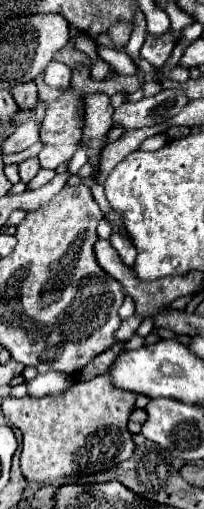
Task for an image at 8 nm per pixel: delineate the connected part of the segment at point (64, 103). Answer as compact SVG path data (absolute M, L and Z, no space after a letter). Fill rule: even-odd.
M40 74L35 83L39 88L39 98L47 102L47 116L43 120L43 128L41 128L41 142L45 144L45 148L39 154L39 162L41 168L57 168L63 162L69 162L73 158L73 154L77 152L79 144L81 144L81 128L83 128L83 120L77 116L77 104L79 98L73 92L73 88L69 90L57 90L51 86L45 86L43 75Z

